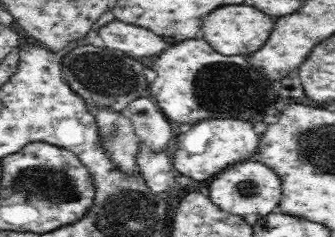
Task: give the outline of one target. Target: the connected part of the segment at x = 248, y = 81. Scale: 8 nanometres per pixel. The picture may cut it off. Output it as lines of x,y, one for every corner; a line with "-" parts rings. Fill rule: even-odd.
204,38
182,40
170,46
154,60
151,68
158,76
150,92
170,122
196,124
204,118
244,118
270,125
280,120
273,82
252,68
246,58
218,54

